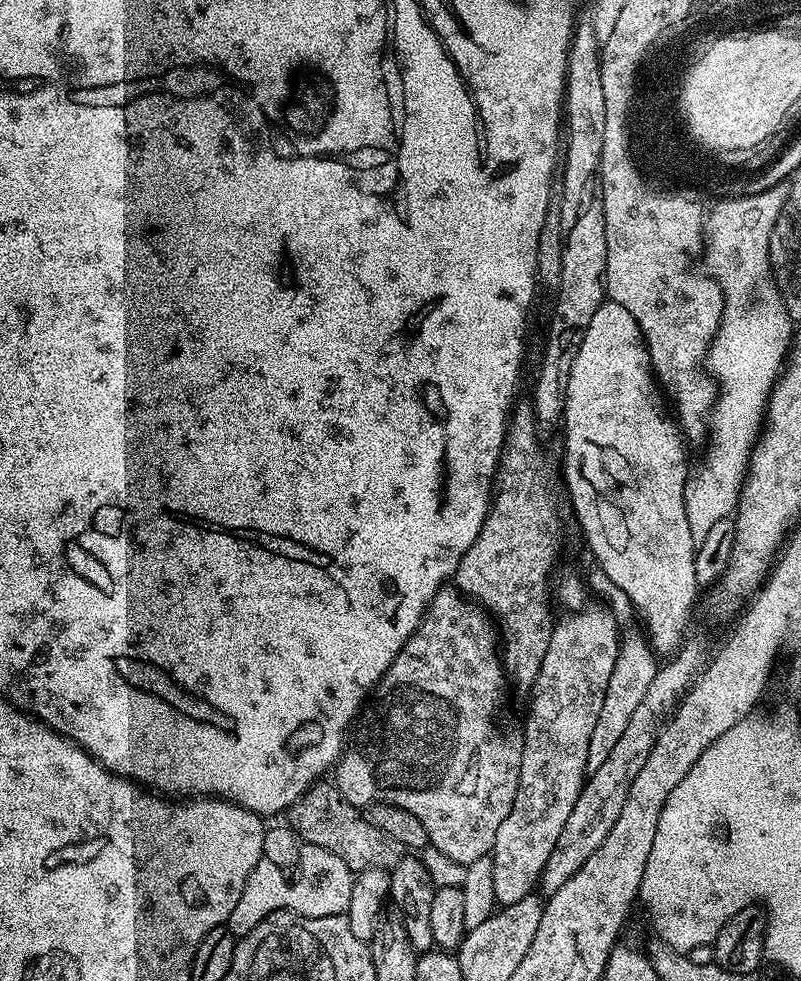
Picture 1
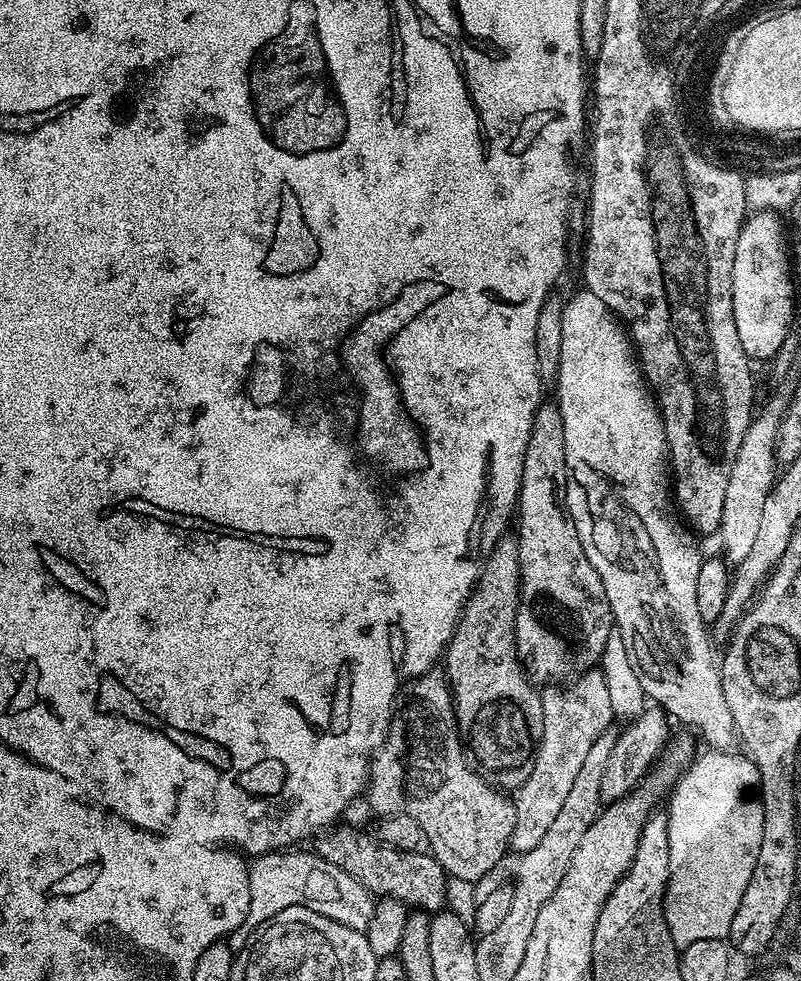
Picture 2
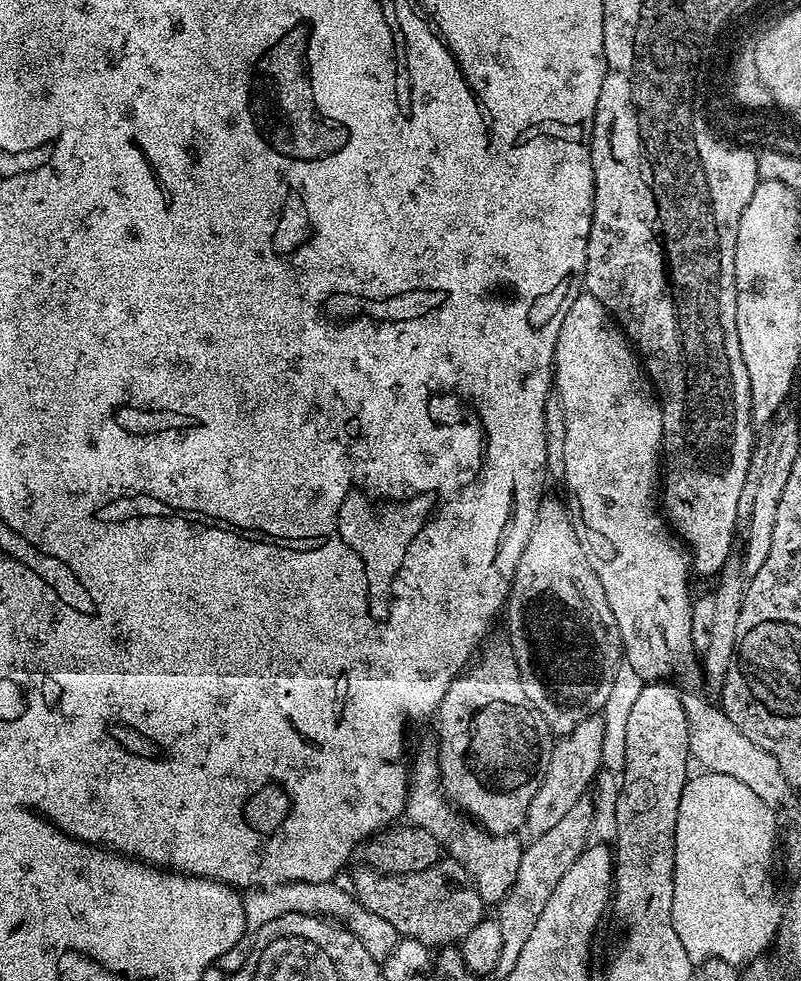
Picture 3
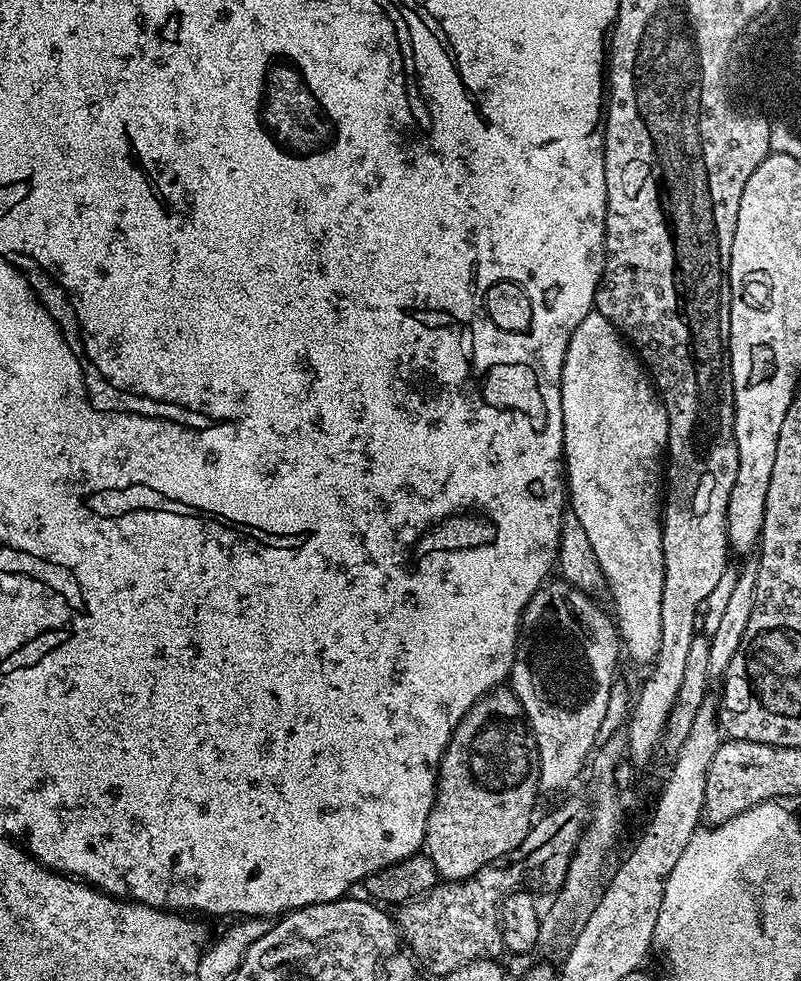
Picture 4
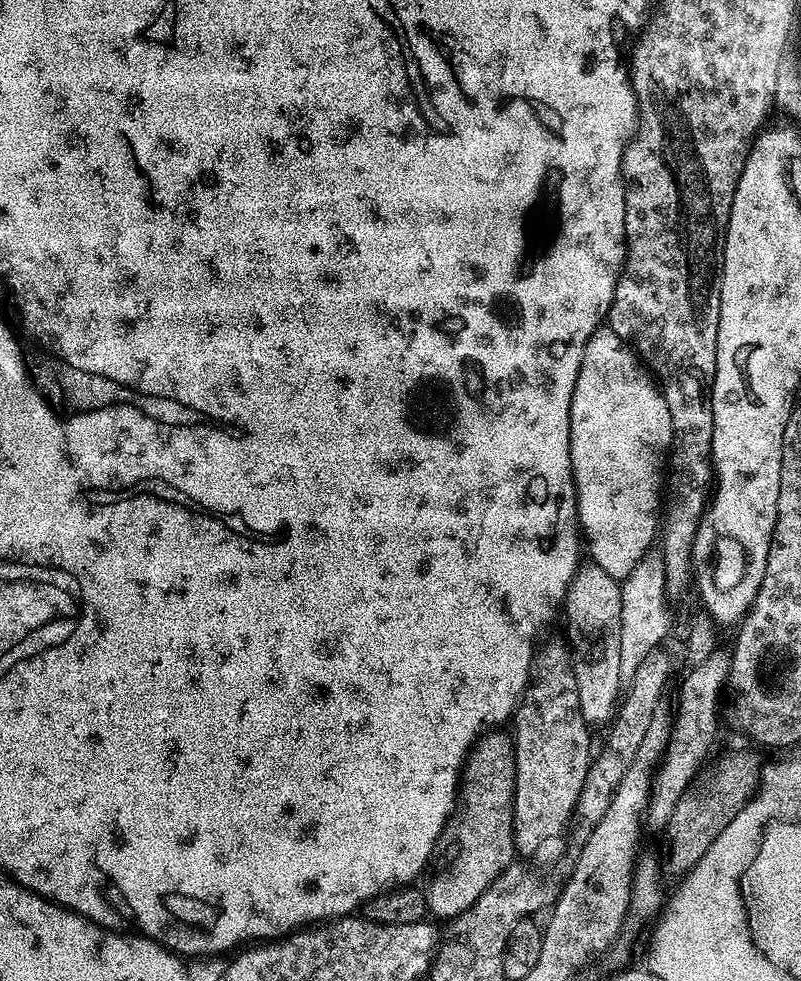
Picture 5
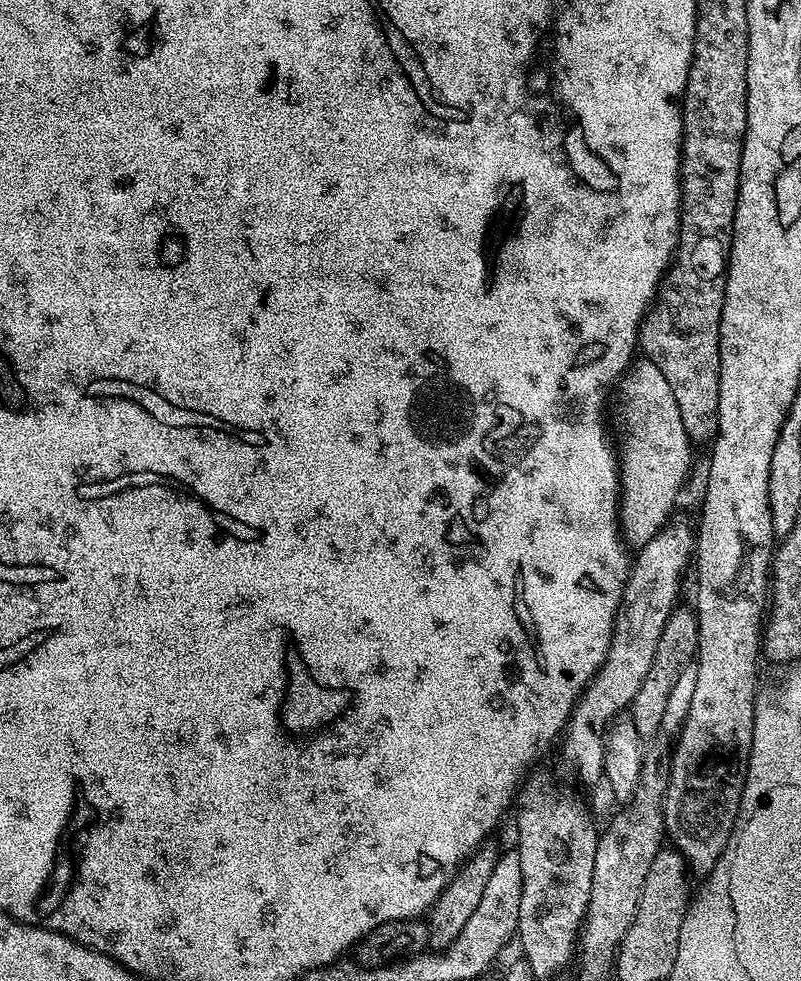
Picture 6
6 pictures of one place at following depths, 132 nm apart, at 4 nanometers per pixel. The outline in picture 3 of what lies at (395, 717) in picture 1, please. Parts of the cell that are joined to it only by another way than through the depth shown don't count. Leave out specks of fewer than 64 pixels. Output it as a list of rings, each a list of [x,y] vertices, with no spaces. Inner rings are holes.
[[[424,736],[421,738],[420,745],[417,746],[416,753],[414,753],[412,756],[412,768],[410,764],[410,771],[407,773],[407,775],[408,775],[408,801],[406,801],[404,804],[404,811],[406,813],[407,819],[411,821],[411,823],[415,824],[417,828],[425,828],[425,830],[427,830],[428,833],[431,834],[432,837],[435,838],[435,840],[446,849],[447,855],[449,852],[449,854],[452,855],[453,858],[457,860],[457,862],[455,861],[455,863],[459,865],[459,867],[462,869],[462,872],[463,872],[462,867],[464,867],[465,873],[463,872],[463,875],[465,877],[472,876],[472,877],[468,877],[470,878],[472,889],[476,891],[476,893],[478,894],[478,898],[482,898],[482,902],[485,904],[485,906],[499,905],[500,901],[503,900],[505,894],[508,893],[508,891],[510,890],[510,886],[514,886],[514,878],[518,878],[518,866],[522,862],[522,854],[524,853],[525,850],[525,845],[523,843],[520,844],[519,839],[521,837],[516,834],[513,834],[511,836],[493,836],[492,833],[484,831],[484,829],[481,828],[479,824],[473,822],[471,819],[463,818],[461,816],[461,813],[457,811],[455,807],[453,807],[448,797],[444,795],[444,789],[441,788],[440,786],[440,754],[438,751],[437,741],[433,739],[433,737],[432,740],[428,736]]]

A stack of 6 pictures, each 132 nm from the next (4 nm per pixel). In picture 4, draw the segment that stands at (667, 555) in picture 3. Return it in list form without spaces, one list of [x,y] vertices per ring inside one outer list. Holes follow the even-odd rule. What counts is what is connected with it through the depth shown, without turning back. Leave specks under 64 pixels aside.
[[[595,310],[586,314],[586,318],[582,318],[582,322],[578,322],[578,326],[574,330],[574,334],[570,334],[570,346],[566,350],[566,358],[562,366],[562,378],[560,379],[560,393],[562,394],[562,422],[564,423],[564,467],[566,469],[566,496],[570,501],[570,506],[574,513],[578,516],[578,521],[581,522],[582,527],[586,530],[586,535],[590,538],[591,549],[594,550],[594,555],[598,560],[598,566],[601,567],[601,572],[604,575],[604,583],[606,585],[607,593],[612,594],[612,604],[616,607],[614,611],[614,623],[616,631],[620,633],[620,643],[623,651],[628,652],[640,664],[645,666],[651,665],[656,659],[658,654],[658,646],[662,642],[662,586],[664,585],[664,551],[662,550],[662,461],[666,456],[666,449],[668,447],[668,415],[664,409],[664,402],[660,399],[647,371],[642,367],[641,361],[638,359],[635,351],[630,347],[627,340],[620,335],[617,330],[600,312]]]

